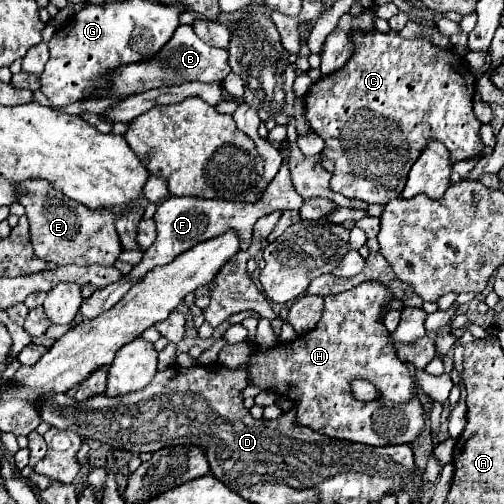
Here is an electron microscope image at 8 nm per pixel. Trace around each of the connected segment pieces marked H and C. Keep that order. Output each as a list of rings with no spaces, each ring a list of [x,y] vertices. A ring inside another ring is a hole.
[[[376,281],[328,295],[322,319],[312,331],[268,349],[250,341],[226,343],[218,355],[218,363],[226,369],[246,367],[252,385],[282,397],[288,395],[296,405],[298,425],[374,447],[414,443],[424,429],[426,411],[418,399],[412,369],[398,359],[394,341],[384,325],[384,307],[394,299],[394,291]],[[354,377],[368,379],[380,397],[372,403],[356,401],[350,393],[350,381]]]
[[[350,31],[350,39],[354,51],[348,63],[342,69],[314,81],[304,97],[306,119],[312,131],[324,139],[322,157],[334,161],[330,179],[332,191],[350,199],[386,205],[388,201],[400,197],[408,171],[426,147],[428,139],[440,139],[448,147],[452,161],[482,153],[482,123],[472,113],[476,77],[462,55],[458,55],[452,47],[442,49],[434,45],[428,37],[404,39],[396,31]]]

